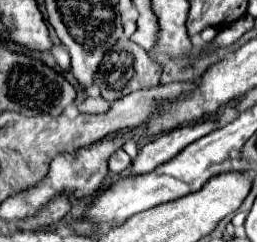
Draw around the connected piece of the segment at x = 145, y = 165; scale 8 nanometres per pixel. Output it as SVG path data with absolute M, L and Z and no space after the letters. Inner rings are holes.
M201 121L193 127L189 127L189 125L187 127L177 127L175 131L169 131L169 135L161 135L157 139L149 141L145 147L141 147L137 159L133 161L131 177L151 173L161 163L167 163L169 159L173 159L189 143L201 139L203 135L207 135L213 129L215 129L213 121Z

